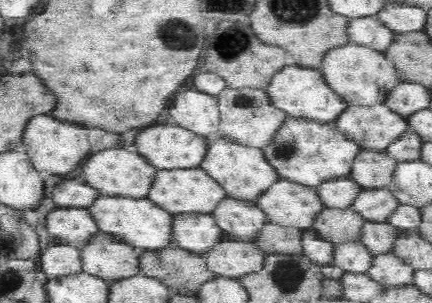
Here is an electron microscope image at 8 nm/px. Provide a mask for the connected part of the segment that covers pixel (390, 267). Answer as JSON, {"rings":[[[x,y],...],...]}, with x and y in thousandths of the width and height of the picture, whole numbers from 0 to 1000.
{"rings":[[[910,832],[866,845],[861,881],[850,904],[894,947],[938,944],[958,927],[961,888]]]}

